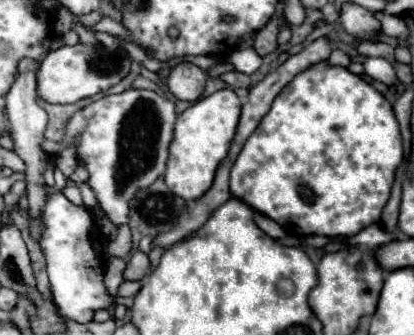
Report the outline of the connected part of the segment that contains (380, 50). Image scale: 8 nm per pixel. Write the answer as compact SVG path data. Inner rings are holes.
M363 41L359 45L359 53L367 55L367 57L385 57L387 61L395 63L395 57L393 57L393 51L391 51L391 45L385 45L383 41Z

